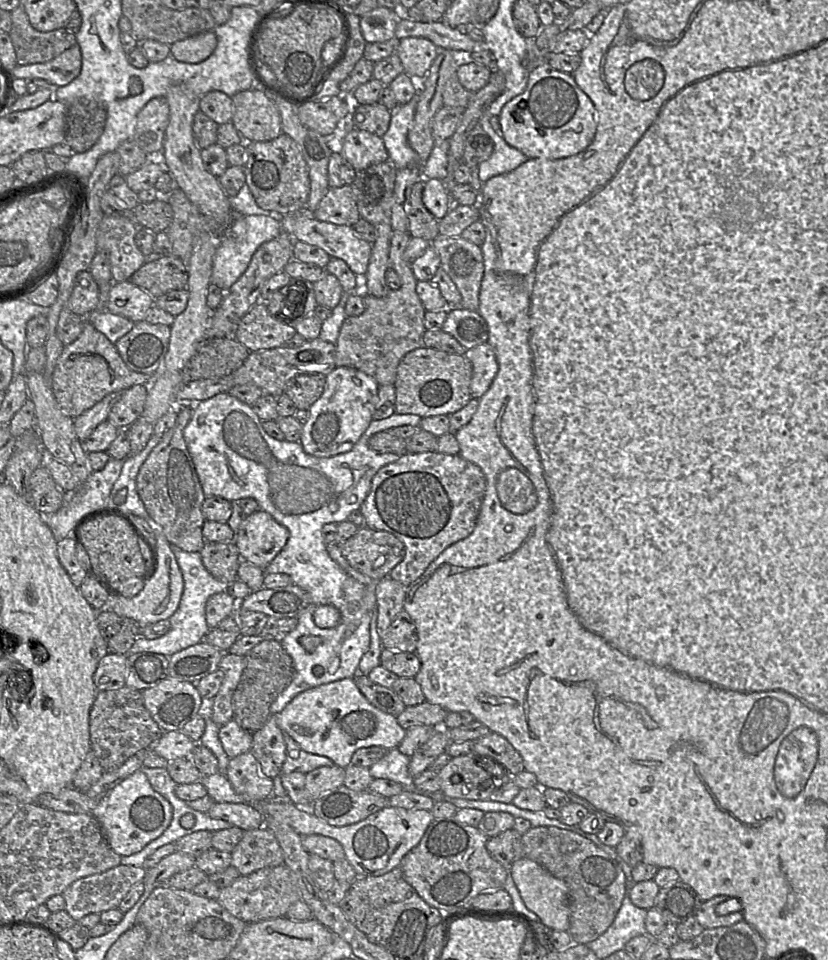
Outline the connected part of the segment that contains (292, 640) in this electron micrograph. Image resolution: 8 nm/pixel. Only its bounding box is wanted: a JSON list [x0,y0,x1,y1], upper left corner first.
[270,598,372,715]

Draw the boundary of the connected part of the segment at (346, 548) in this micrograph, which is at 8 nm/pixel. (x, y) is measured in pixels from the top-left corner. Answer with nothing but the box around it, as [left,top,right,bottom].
[340,526,405,580]

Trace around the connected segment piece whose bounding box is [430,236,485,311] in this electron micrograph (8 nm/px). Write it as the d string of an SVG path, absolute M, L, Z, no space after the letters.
M438 236L430 243L461 294L461 308L477 311L484 258L481 247L461 237Z

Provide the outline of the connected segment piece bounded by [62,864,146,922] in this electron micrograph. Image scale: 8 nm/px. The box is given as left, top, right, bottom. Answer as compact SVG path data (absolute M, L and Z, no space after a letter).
M118 865L105 872L86 876L74 881L62 893L66 907L65 911L78 922L88 914L100 914L115 909L133 885L142 882L146 874L143 867L134 865Z

